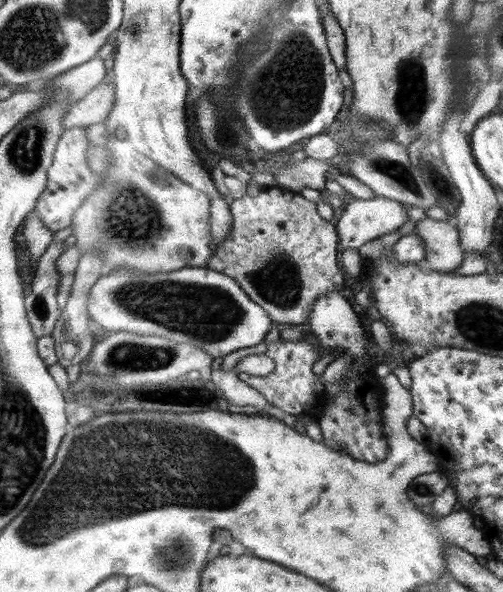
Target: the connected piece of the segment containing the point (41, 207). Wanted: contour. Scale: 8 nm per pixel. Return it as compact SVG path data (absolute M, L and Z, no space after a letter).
M75 127L64 130L55 148L52 165L47 171L48 181L45 190L39 196L34 209L35 214L41 218L43 225L54 233L71 225L75 211L100 184L98 176L87 164L85 153L89 149L89 144L84 128Z

